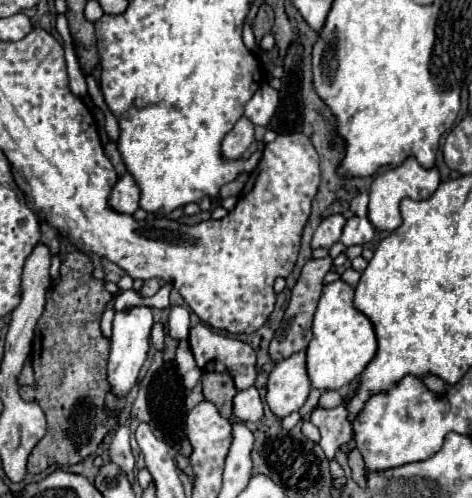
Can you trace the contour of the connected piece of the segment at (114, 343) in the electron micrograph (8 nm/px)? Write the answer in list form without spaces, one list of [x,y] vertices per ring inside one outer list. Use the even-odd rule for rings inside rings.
[[[131,306],[125,310],[119,310],[113,320],[113,336],[111,336],[111,356],[109,356],[109,368],[107,368],[107,378],[111,384],[111,390],[117,396],[127,394],[133,384],[137,382],[139,370],[147,358],[149,350],[149,336],[151,336],[151,326],[153,326],[153,314],[149,306]]]

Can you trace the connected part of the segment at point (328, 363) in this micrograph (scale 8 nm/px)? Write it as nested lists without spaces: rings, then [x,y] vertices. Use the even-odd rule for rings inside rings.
[[[335,280],[323,288],[315,318],[313,318],[313,340],[307,346],[307,372],[313,388],[319,390],[341,390],[351,384],[367,368],[377,352],[377,336],[371,320],[353,306],[355,290]]]

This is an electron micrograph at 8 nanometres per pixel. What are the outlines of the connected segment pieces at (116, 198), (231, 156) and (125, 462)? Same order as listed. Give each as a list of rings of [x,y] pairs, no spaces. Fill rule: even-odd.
[[[125,172],[119,178],[119,182],[115,184],[111,198],[109,198],[109,204],[117,212],[133,214],[139,208],[139,196],[141,196],[141,190],[139,190],[135,178],[129,172]]]
[[[243,116],[235,128],[223,138],[221,144],[221,154],[225,160],[237,160],[245,154],[245,150],[251,146],[253,142],[253,124]]]
[[[129,420],[115,430],[109,452],[111,460],[129,476],[129,482],[135,482],[135,458],[129,446]]]

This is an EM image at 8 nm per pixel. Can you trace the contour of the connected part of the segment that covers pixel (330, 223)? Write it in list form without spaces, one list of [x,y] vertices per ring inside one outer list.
[[[335,214],[335,216],[325,218],[325,220],[319,224],[319,228],[315,230],[311,246],[313,246],[313,248],[331,248],[335,242],[339,242],[343,224],[345,224],[345,218],[343,218],[341,214]]]

